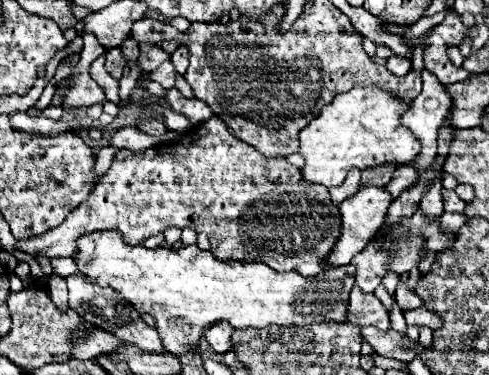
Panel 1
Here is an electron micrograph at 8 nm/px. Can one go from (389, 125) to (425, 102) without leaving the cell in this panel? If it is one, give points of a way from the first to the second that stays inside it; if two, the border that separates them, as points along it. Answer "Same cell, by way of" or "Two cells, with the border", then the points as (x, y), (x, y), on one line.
Two cells, with the border (410, 103), (410, 107), (400, 117), (400, 123), (409, 128), (417, 137), (418, 143), (420, 143), (420, 152), (413, 158), (410, 165)

